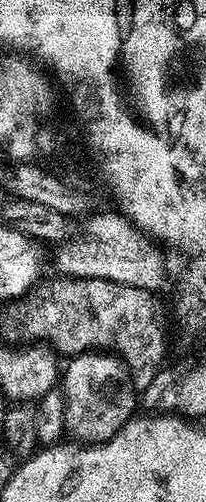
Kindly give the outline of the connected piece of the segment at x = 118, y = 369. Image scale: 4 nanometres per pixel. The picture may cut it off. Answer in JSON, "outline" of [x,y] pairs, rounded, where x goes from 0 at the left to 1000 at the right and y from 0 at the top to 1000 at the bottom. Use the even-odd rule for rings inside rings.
{"outline":[[[422,701],[369,705],[316,723],[296,747],[296,779],[320,791],[320,865],[398,884],[490,884],[544,873],[621,847],[675,815],[680,793],[631,759],[621,731],[563,705]],[[515,777],[573,777],[573,801],[515,787]]]}

